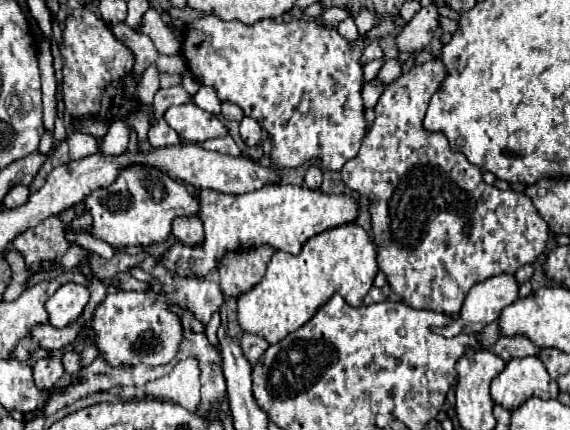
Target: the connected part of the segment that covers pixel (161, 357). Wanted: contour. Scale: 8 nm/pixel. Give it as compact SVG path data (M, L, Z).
M153 289L147 291L115 291L107 293L107 297L95 307L93 317L89 321L73 321L65 329L55 329L53 325L41 325L33 327L33 341L45 347L47 351L57 351L67 345L73 345L79 335L83 339L89 337L89 331L93 333L89 339L99 349L99 355L111 365L111 367L133 367L139 363L145 363L149 367L167 365L181 349L181 343L185 341L187 331L191 327L183 325L179 315L171 311L175 303L165 291L155 293Z

